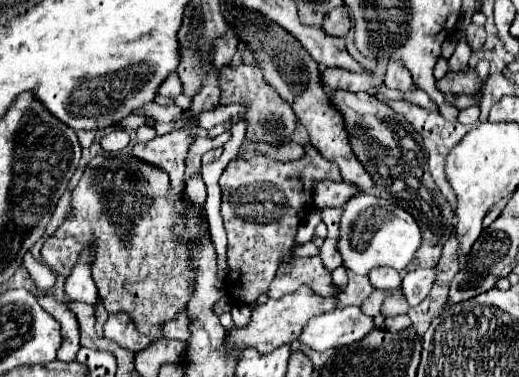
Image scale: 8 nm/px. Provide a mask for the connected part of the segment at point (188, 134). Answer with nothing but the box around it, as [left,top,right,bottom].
[132,126,194,192]

